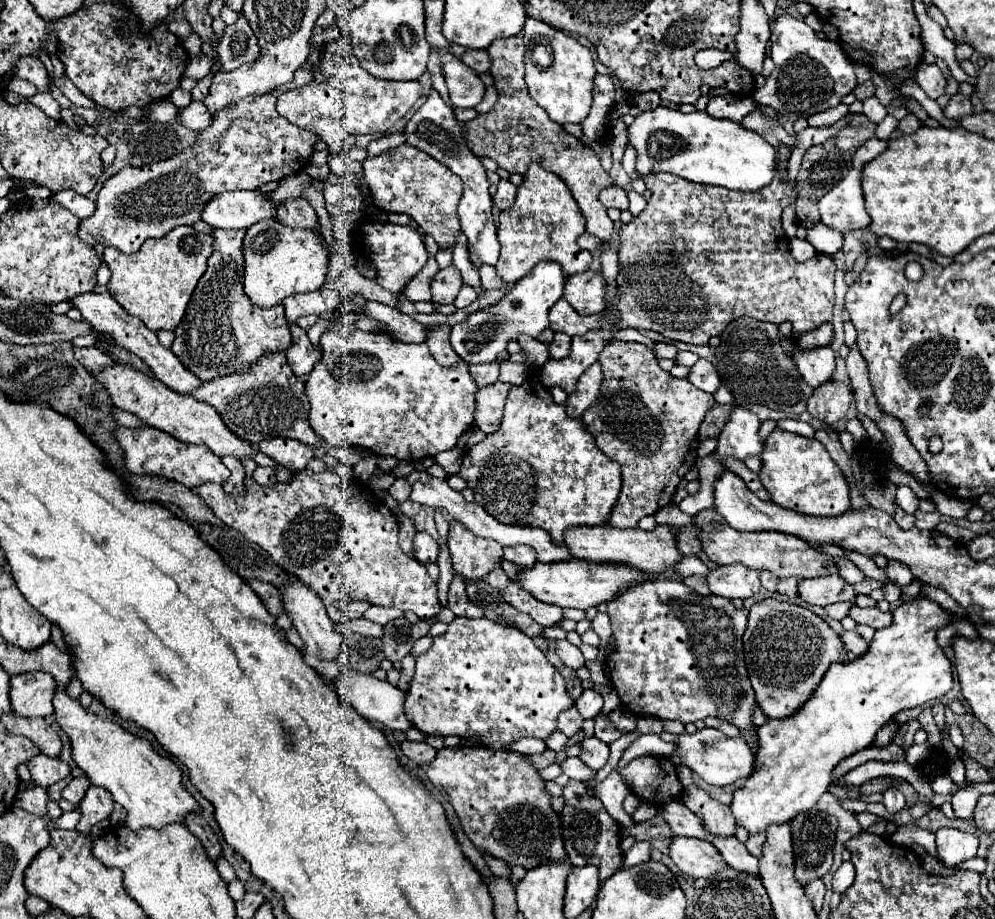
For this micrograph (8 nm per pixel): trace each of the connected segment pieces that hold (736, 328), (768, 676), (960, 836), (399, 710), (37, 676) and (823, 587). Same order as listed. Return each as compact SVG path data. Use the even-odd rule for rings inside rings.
M737 318L721 332L719 338L721 344L715 348L717 368L733 396L743 398L747 404L759 404L771 410L787 412L789 416L799 416L805 412L805 404L813 394L813 388L805 384L795 364L779 346L777 324L759 322L755 318Z
M765 598L749 610L749 624L743 636L745 664L761 710L775 720L795 714L811 696L833 662L849 662L841 636L809 608Z
M941 828L935 832L936 850L939 862L945 868L957 868L969 858L975 858L979 840L971 832L961 832L955 828Z
M349 670L345 676L339 678L337 682L337 692L341 694L341 698L345 698L359 716L363 716L365 720L369 720L371 724L379 726L379 728L389 728L389 730L399 730L399 732L407 732L411 728L411 722L407 720L405 712L403 712L403 702L405 702L405 692L399 690L397 686L391 686L385 680L377 680L373 676L367 674L359 674Z
M47 672L19 674L11 678L11 704L19 716L47 718L53 714L53 694L57 682Z
M821 576L811 580L799 582L799 598L807 604L833 604L833 602L853 602L857 598L857 592L853 584L845 582L841 576Z

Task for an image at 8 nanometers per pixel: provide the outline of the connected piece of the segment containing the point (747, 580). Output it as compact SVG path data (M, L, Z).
M741 564L719 566L711 570L711 574L707 576L707 582L715 596L723 596L729 600L753 598L761 588L759 572Z

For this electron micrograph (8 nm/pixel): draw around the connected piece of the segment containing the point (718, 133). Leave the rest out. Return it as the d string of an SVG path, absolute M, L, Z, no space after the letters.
M667 106L641 112L629 126L629 142L637 148L637 172L669 172L691 182L729 190L759 190L777 174L777 148L733 120L715 120L707 112L683 114Z

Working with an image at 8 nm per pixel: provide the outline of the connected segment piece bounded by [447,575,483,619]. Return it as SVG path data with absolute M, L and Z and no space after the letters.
M455 575L449 588L449 610L455 616L469 616L471 619L481 618L481 608L471 604L466 593L466 583L461 576Z

